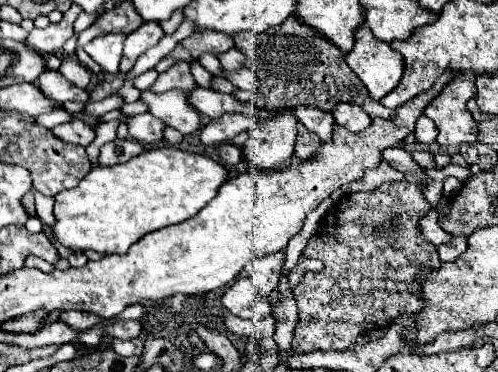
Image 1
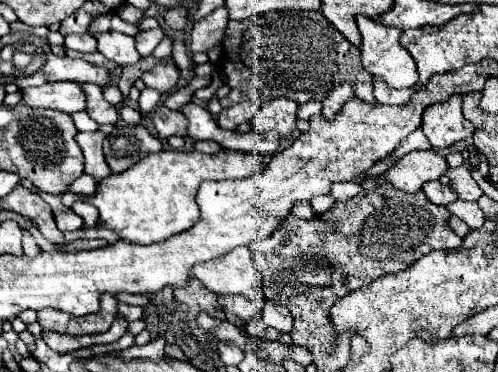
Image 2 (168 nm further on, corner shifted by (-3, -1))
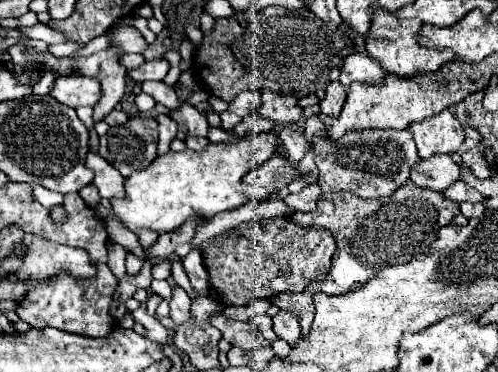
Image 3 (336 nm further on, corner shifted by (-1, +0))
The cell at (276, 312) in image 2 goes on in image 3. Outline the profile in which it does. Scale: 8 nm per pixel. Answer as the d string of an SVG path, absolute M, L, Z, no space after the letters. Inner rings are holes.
M280 311L278 315L272 317L272 321L274 321L272 329L280 339L288 341L290 345L294 345L296 339L300 339L300 325L296 315L288 315L286 311Z

